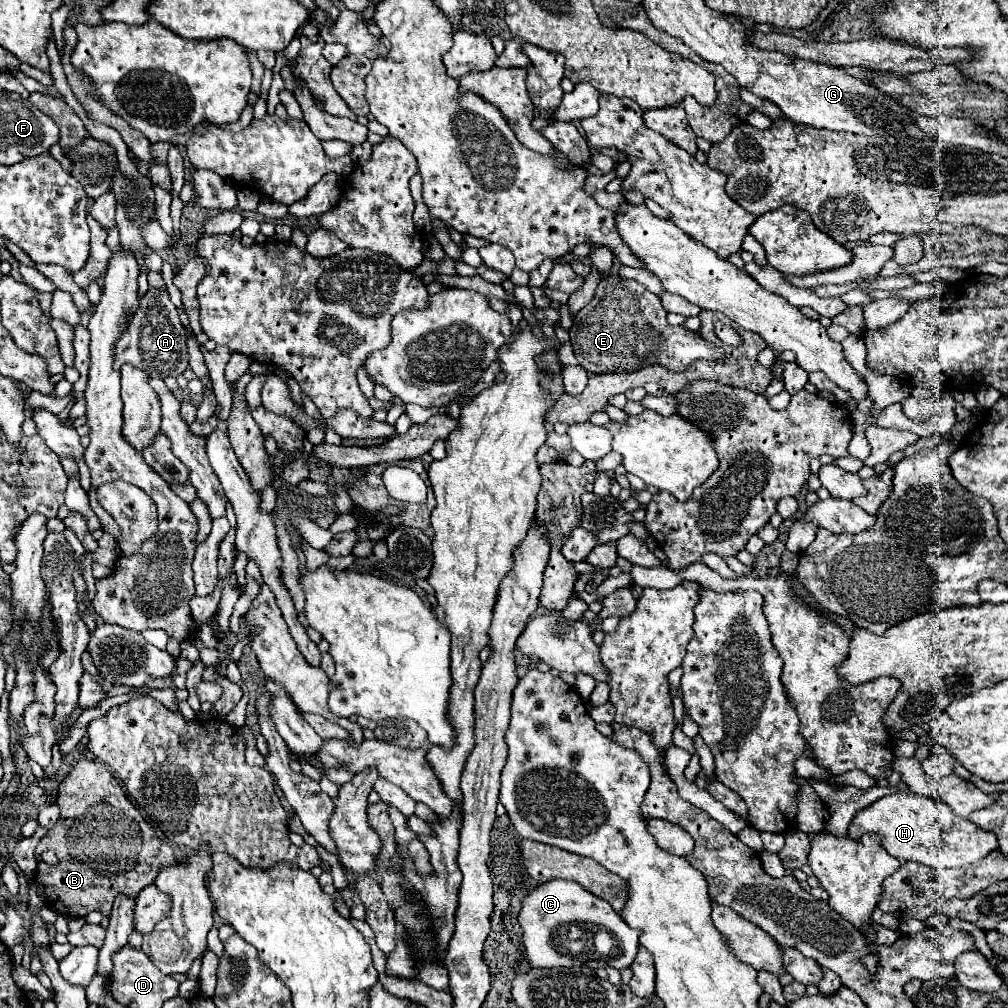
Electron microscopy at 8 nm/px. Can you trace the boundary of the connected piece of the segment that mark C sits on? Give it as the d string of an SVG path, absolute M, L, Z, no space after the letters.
M554 878L548 880L546 884L538 884L528 896L522 898L522 910L518 914L518 922L522 926L522 934L524 934L524 948L526 948L526 960L530 964L530 968L568 968L572 966L572 962L576 964L574 956L568 954L560 954L556 950L556 946L552 944L552 928L558 926L568 926L568 924L598 924L602 928L606 928L620 944L614 952L608 954L608 958L598 958L600 966L612 966L616 970L628 968L638 952L638 936L640 930L630 928L624 918L602 898L594 896L592 892L584 890L580 884L576 882L568 882L562 878Z

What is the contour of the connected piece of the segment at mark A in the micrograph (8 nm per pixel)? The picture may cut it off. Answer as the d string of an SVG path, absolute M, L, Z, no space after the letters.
M148 288L146 294L140 298L140 306L136 316L130 320L128 330L118 340L116 346L116 370L120 370L122 364L132 364L144 372L148 372L150 378L166 378L166 376L180 376L190 362L188 354L188 334L184 330L186 326L180 320L178 308L172 304L170 294L160 288Z

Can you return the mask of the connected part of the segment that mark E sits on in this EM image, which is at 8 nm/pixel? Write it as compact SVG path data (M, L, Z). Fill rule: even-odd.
M608 272L600 276L600 284L592 296L592 300L572 318L570 326L570 340L580 366L584 366L592 374L608 374L608 372L632 372L642 368L644 364L662 364L674 372L684 372L690 362L704 358L704 360L722 360L724 350L706 342L700 334L686 330L684 326L670 326L666 320L666 310L656 294L652 294L646 286L638 284L636 280L626 280L618 272Z

